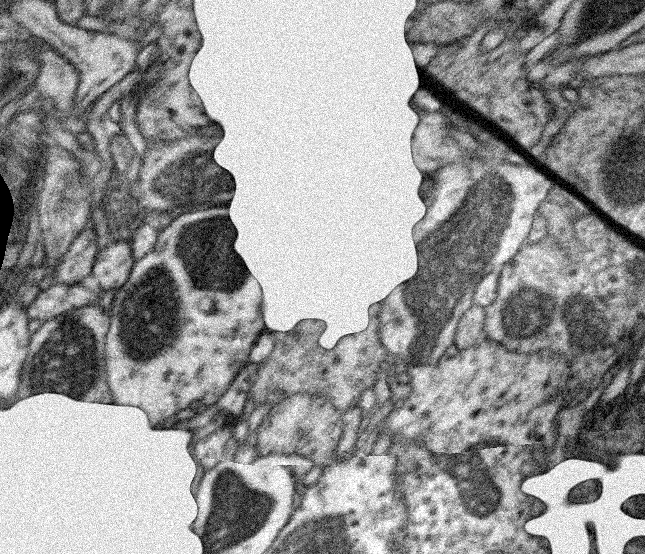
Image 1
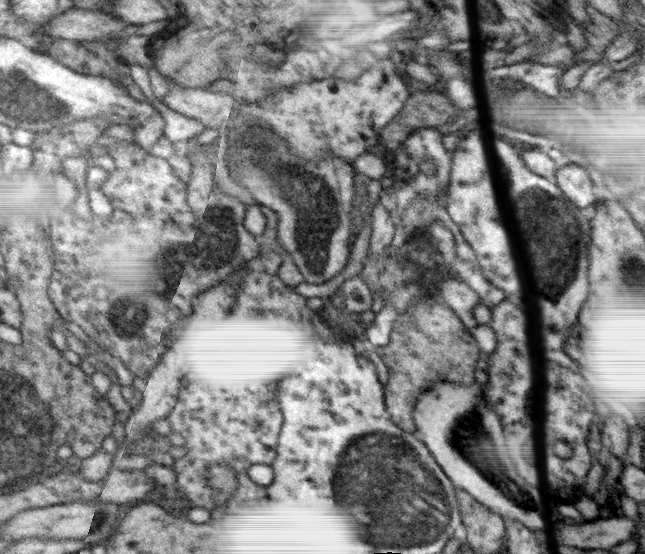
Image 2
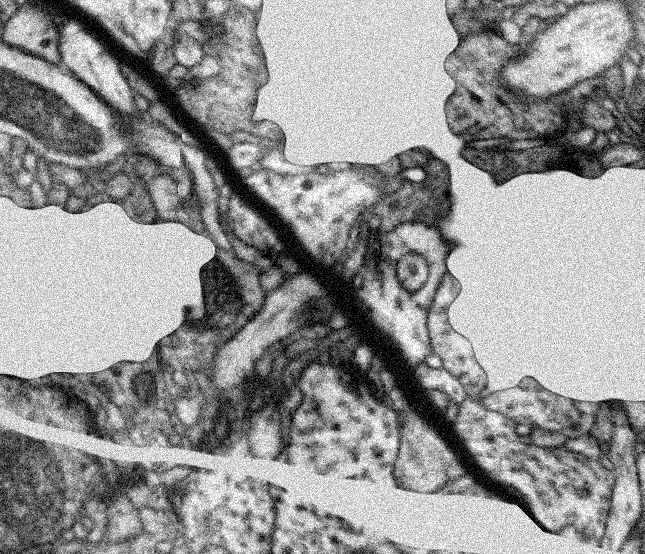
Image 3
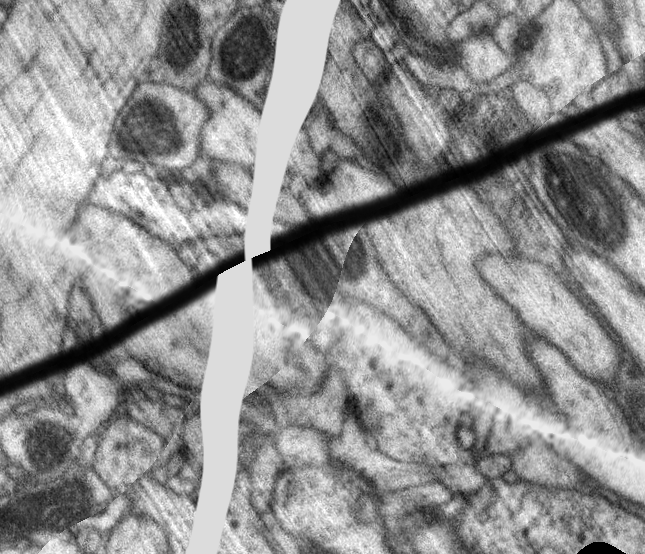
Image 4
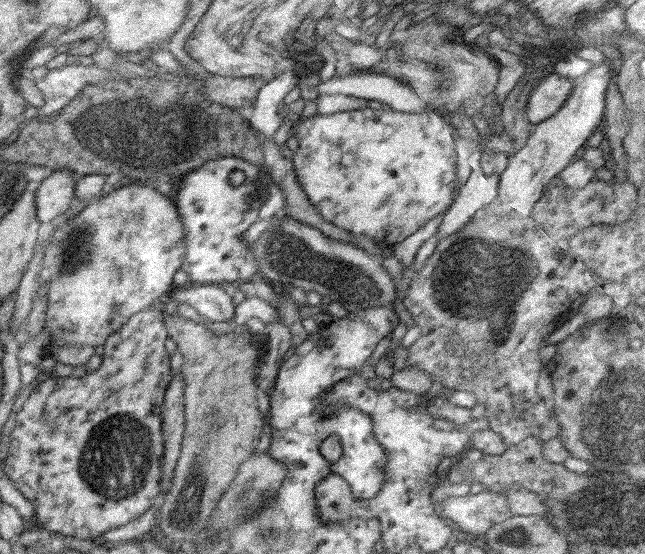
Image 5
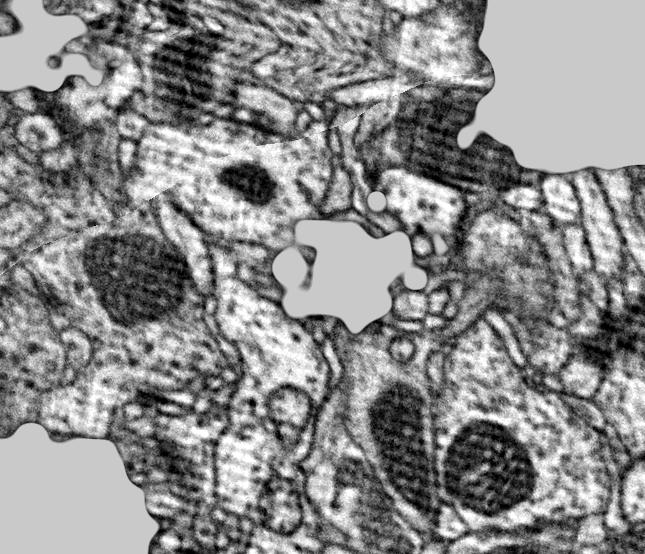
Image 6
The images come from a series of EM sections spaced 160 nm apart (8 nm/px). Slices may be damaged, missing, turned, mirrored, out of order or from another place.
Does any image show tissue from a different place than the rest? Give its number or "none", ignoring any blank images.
4

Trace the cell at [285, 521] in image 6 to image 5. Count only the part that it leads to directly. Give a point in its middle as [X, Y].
[414, 442]

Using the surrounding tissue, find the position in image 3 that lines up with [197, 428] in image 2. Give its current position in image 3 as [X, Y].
[192, 511]

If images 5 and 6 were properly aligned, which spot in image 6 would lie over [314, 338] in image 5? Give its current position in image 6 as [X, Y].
[302, 337]

